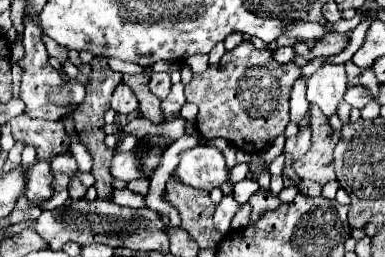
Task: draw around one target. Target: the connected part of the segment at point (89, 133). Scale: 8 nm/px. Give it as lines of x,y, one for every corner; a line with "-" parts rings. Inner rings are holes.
96,56
89,63
91,67
91,73
89,74
89,80
85,84
87,88
87,94
85,94
85,100
83,104
79,104
79,108
75,108
73,112
73,118
75,118
75,124
77,124
77,130
81,134
81,144
89,150
89,154
93,156
93,168
91,168
91,174
95,176
95,188
97,188
97,196
103,200
103,198
111,198
111,192
113,192
113,178
109,174
109,164
111,164
111,150
105,146
105,132
103,132
103,114
111,108
111,97
117,88
118,84
122,82
122,74
114,72
109,68
107,59
105,57

